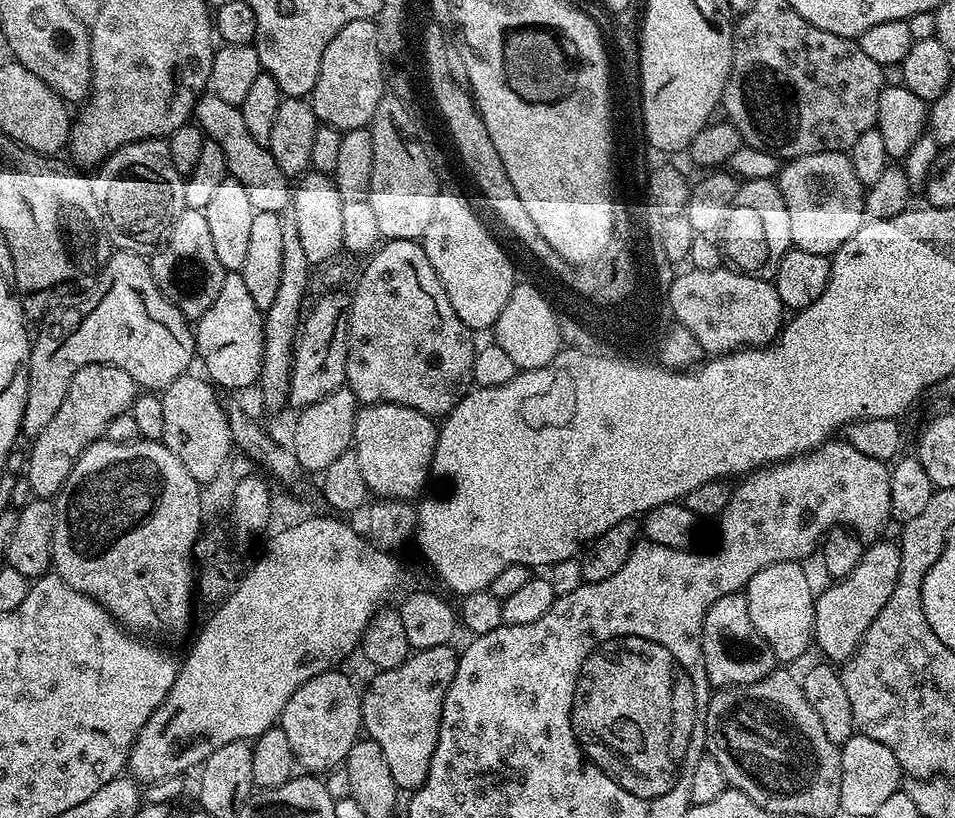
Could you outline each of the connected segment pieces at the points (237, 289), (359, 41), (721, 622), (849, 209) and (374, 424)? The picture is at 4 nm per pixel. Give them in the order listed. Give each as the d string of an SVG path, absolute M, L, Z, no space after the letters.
M229 272L222 282L222 291L218 298L210 305L210 310L202 314L202 318L195 321L194 335L196 338L196 354L199 363L204 363L203 371L207 379L217 389L248 388L257 383L262 370L262 354L264 353L264 312L254 302L246 282L242 282L239 272Z
M375 19L355 20L350 22L350 26L342 26L342 30L334 34L334 42L326 46L326 54L322 54L318 82L310 97L317 121L330 128L339 128L341 133L355 128L368 128L380 97L386 92L384 66L386 64L380 55Z
M743 591L726 594L726 598L718 598L714 606L706 610L706 618L702 622L702 662L706 666L706 678L713 689L737 688L750 682L758 682L766 678L777 667L778 661L768 648L768 643L754 630L754 622L750 622L750 606L748 597Z
M815 152L809 156L797 156L781 167L778 183L786 202L786 214L790 214L792 247L806 250L806 254L831 257L842 242L850 242L850 238L854 238L866 223L866 188L858 182L848 152Z
M369 404L361 407L356 414L352 442L366 486L380 498L415 501L425 491L428 476L430 480L437 435L437 421L410 406Z

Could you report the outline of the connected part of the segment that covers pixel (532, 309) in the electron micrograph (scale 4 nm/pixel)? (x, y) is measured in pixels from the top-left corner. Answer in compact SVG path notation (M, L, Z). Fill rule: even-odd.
M518 282L510 294L510 302L502 306L494 325L494 342L506 350L517 370L529 372L546 366L562 351L564 340L560 333L561 317L552 309L552 304L532 284Z

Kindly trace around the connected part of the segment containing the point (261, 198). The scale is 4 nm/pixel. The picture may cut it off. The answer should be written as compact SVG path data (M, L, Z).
M211 94L201 95L196 101L194 120L199 124L205 137L218 142L222 154L226 154L228 175L246 189L250 206L254 206L257 212L284 214L289 211L294 191L293 185L288 185L291 184L290 178L280 169L278 162L274 162L267 147L250 138L250 130L246 130L246 122L237 105L222 102L222 98Z

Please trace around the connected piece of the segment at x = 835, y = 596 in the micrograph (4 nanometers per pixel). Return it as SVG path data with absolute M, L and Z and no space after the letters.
M881 538L865 547L858 566L854 566L850 574L829 583L829 588L816 596L812 639L815 647L820 647L820 652L824 655L821 657L825 661L840 666L854 655L866 630L870 630L870 622L878 618L878 613L882 611L882 606L886 606L890 594L894 594L899 569L899 547L893 541L891 544L887 538Z

